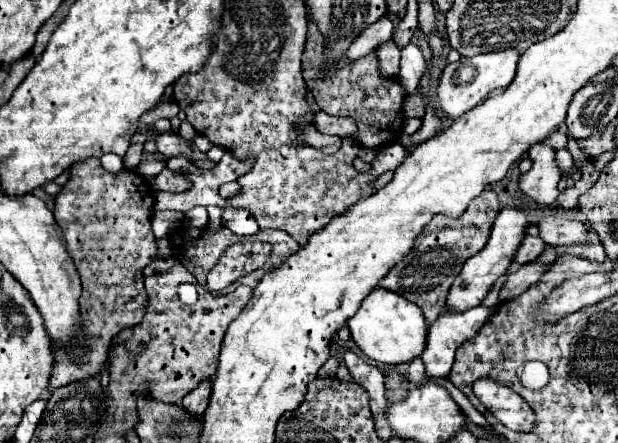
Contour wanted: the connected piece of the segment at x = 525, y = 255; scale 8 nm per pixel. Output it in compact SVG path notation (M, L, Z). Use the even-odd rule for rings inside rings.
M524 236L522 244L518 246L516 254L514 254L514 262L516 264L528 264L528 262L534 262L542 250L544 250L544 242L538 238L538 236Z

